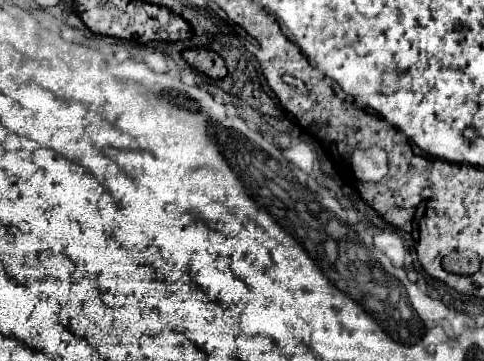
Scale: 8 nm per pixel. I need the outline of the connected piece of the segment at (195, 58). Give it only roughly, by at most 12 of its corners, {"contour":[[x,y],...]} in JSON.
{"contour":[[187,48],[183,58],[211,78],[227,74],[225,60],[209,48]]}

